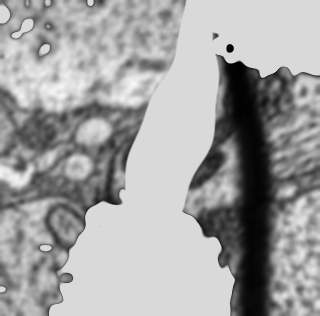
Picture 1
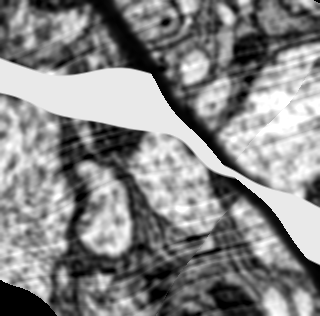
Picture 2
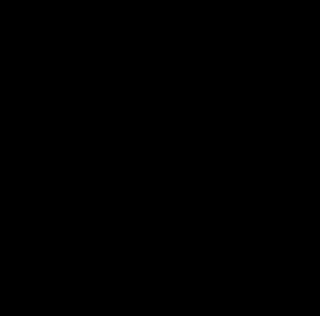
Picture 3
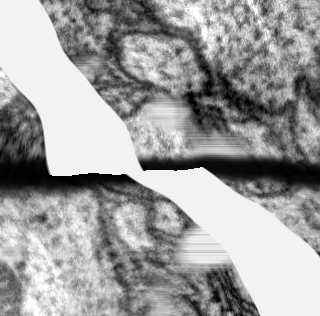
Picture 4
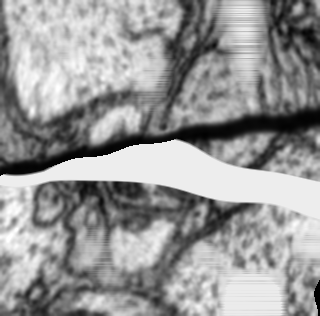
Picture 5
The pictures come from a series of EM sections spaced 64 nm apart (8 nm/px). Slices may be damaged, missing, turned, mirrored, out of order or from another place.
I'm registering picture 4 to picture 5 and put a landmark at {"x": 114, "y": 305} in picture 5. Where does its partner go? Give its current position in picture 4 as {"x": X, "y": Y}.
{"x": 308, "y": 144}

